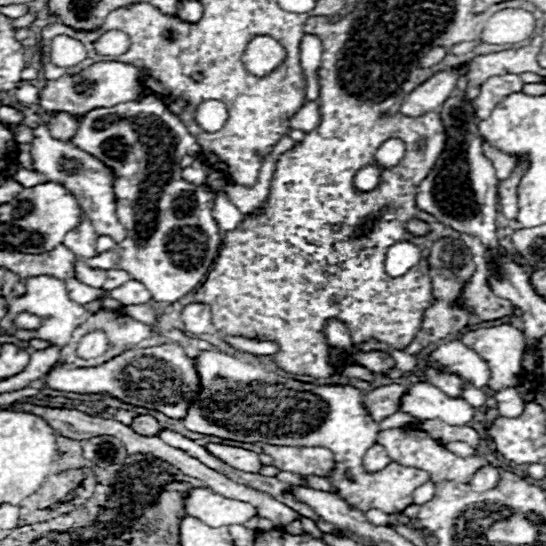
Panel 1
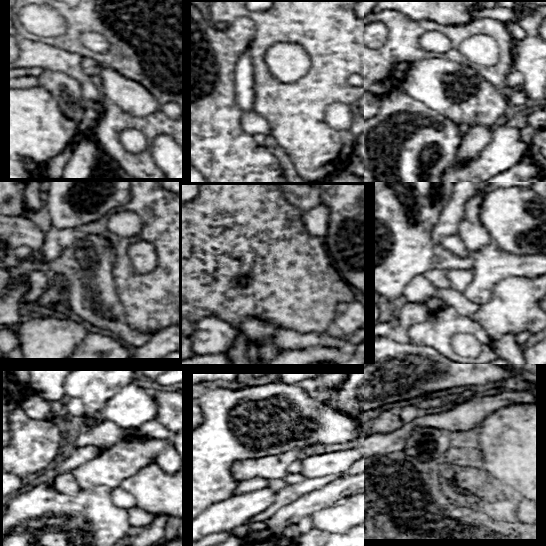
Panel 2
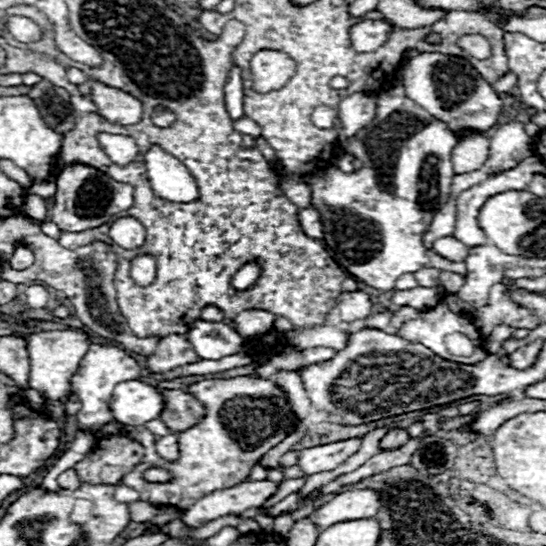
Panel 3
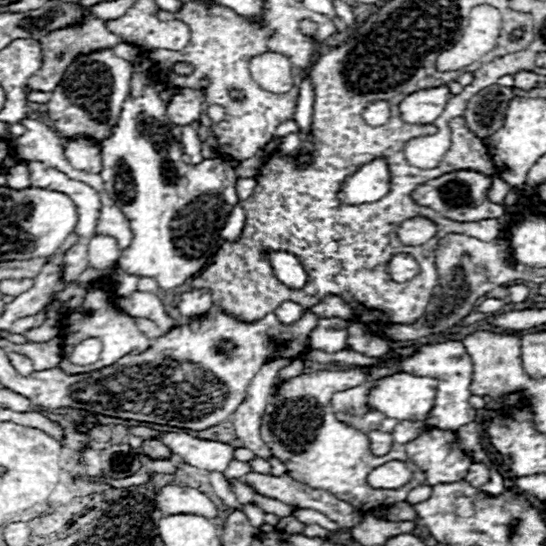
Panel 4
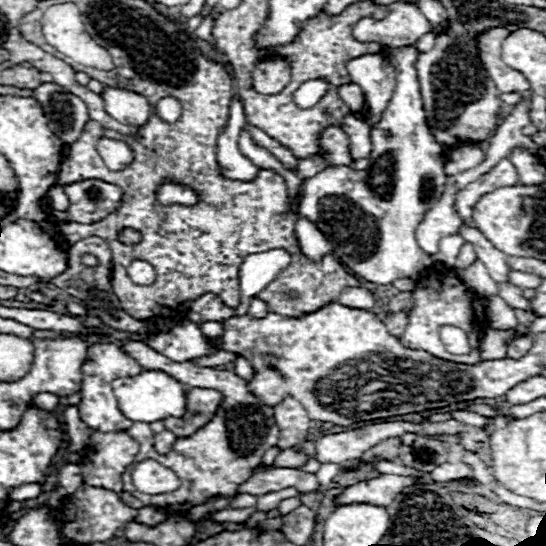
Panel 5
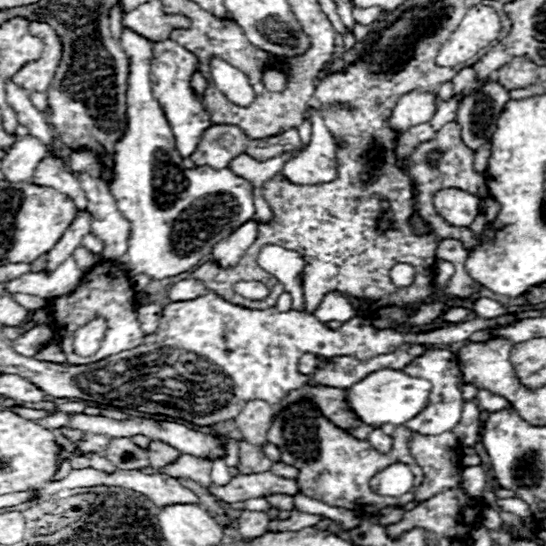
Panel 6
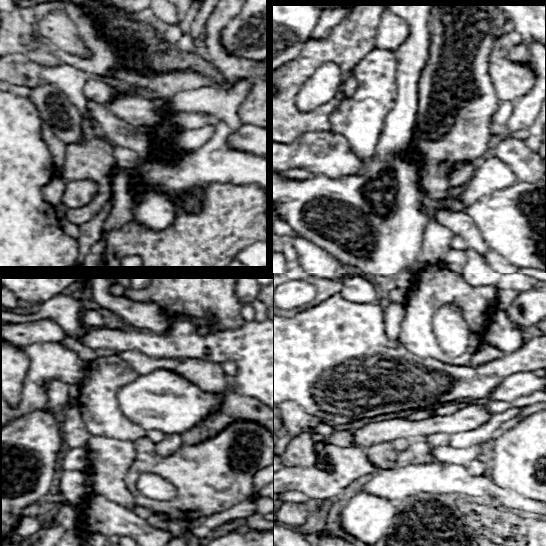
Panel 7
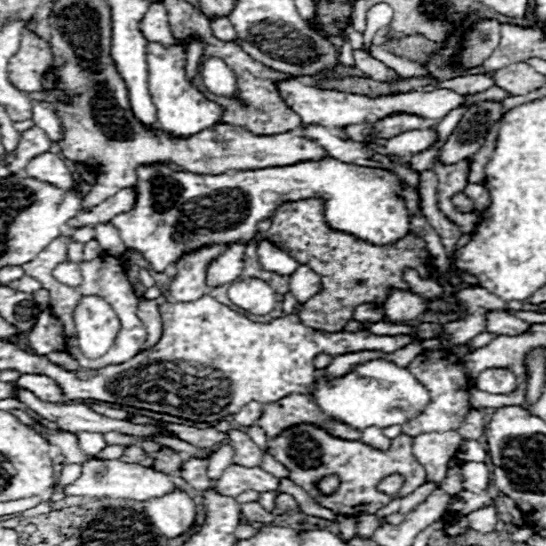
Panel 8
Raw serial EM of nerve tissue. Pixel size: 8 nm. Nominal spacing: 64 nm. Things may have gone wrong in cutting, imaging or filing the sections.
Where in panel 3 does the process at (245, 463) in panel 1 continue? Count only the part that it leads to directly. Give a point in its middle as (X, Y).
(321, 458)

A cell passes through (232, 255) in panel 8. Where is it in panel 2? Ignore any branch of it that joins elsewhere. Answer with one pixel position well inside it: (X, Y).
(315, 221)

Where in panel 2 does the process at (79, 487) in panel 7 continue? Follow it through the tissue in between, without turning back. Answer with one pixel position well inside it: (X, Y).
(66, 484)

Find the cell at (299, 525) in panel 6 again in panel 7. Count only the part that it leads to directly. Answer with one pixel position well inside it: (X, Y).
(257, 523)

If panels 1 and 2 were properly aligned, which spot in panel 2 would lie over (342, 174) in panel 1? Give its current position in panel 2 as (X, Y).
(212, 176)

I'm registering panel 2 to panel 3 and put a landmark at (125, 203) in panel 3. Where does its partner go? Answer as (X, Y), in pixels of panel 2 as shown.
(123, 196)

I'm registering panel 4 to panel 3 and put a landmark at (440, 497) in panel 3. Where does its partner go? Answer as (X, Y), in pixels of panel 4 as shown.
(111, 502)

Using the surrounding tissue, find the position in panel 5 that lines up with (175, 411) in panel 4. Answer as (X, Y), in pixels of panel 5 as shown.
(371, 405)

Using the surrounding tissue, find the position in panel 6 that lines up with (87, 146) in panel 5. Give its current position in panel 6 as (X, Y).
(458, 149)

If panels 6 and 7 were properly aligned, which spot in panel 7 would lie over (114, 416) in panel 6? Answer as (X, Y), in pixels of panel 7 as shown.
(431, 417)

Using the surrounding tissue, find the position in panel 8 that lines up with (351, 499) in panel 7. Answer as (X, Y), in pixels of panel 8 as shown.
(194, 500)

